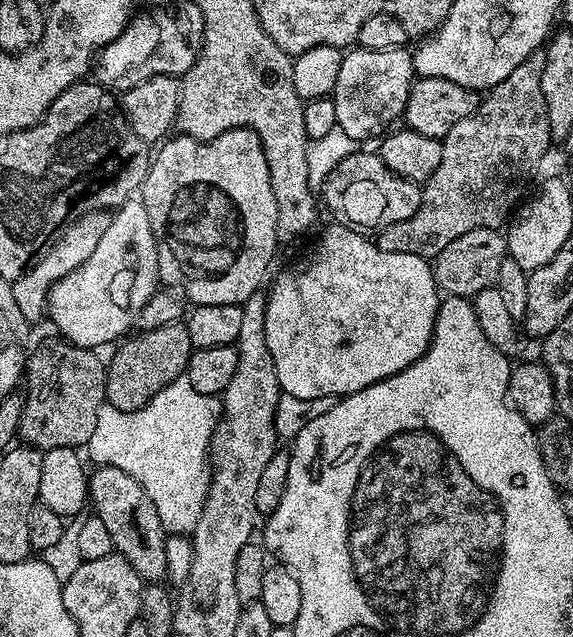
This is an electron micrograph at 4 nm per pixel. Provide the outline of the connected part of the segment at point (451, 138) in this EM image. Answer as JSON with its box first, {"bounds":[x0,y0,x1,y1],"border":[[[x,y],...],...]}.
{"bounds":[375,50,554,261],"border":[[[539,50],[530,53],[530,57],[526,57],[526,61],[522,61],[522,65],[518,65],[518,69],[514,69],[514,73],[510,73],[510,77],[503,79],[497,87],[491,88],[481,98],[480,107],[474,114],[470,117],[462,117],[462,121],[458,121],[458,125],[454,125],[454,129],[450,129],[450,133],[444,135],[442,140],[442,162],[438,164],[438,169],[434,169],[434,173],[428,178],[428,182],[423,184],[418,213],[414,213],[414,217],[410,217],[406,221],[398,221],[398,225],[386,225],[386,229],[382,229],[375,236],[376,246],[386,253],[414,253],[418,257],[432,261],[435,260],[438,253],[442,253],[442,249],[446,249],[446,245],[450,245],[450,241],[454,241],[454,237],[462,237],[462,233],[470,233],[470,229],[500,229],[509,222],[510,216],[517,210],[518,204],[521,202],[521,200],[519,201],[520,194],[527,189],[528,182],[531,181],[532,174],[536,171],[536,166],[543,161],[544,154],[548,151],[548,146],[553,146],[554,143],[550,133],[550,121],[546,117],[546,101],[542,97],[543,68],[544,51]]]}

